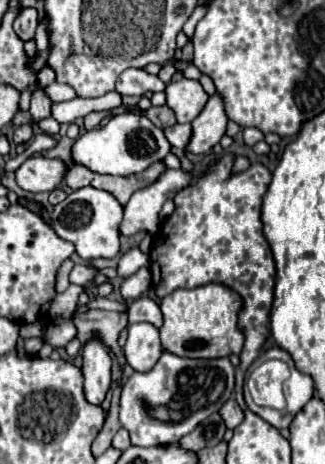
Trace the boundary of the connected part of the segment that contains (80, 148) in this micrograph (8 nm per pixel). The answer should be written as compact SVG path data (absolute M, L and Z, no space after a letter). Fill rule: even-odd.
M123 112L113 116L107 126L93 128L81 134L73 146L73 162L87 166L99 174L113 174L113 176L131 176L143 172L153 162L163 160L171 152L171 144L167 142L161 128L157 128L149 118L143 114L137 116L133 112Z

